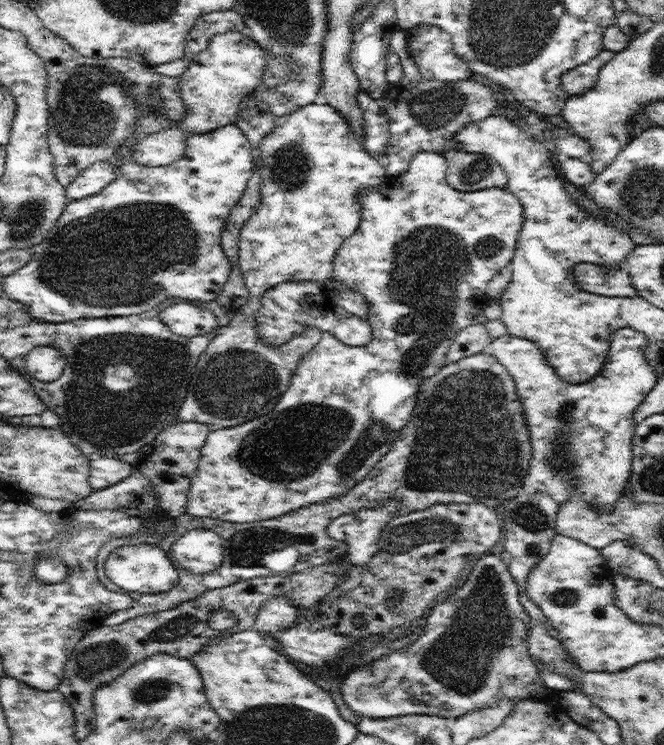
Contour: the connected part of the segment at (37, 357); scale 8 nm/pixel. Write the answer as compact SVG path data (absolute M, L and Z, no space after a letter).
M37 346L25 358L27 370L37 382L55 382L61 378L63 370L67 368L67 358L61 348L55 346Z

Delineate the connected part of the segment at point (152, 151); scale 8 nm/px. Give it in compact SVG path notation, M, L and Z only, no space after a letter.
M225 32L215 34L207 46L189 62L185 74L179 76L179 90L181 90L181 102L185 106L185 118L177 122L177 126L169 126L165 132L149 134L147 138L141 138L133 150L133 162L149 168L161 168L169 166L183 158L187 148L187 138L197 132L209 132L223 128L227 124L233 124L237 120L239 104L241 100L257 90L263 82L265 72L265 56L267 50L263 50L255 40L245 38L239 32Z

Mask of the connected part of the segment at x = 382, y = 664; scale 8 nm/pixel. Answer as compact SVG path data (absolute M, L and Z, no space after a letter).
M501 550L489 552L477 564L473 564L467 572L463 582L459 584L455 594L443 604L431 606L429 614L425 616L427 624L421 636L407 648L387 654L385 658L377 658L369 664L363 664L345 674L341 682L341 698L347 708L359 718L397 718L407 714L417 716L435 716L447 722L459 720L463 714L479 708L489 708L501 700L501 696L513 700L533 700L557 706L561 700L561 692L547 690L545 682L541 680L535 662L527 654L527 632L531 618L525 614L523 604L519 600L517 584L513 582L511 572L507 570L507 558Z

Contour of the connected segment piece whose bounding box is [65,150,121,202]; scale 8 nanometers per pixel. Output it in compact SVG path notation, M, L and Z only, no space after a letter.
M117 150L109 160L97 162L87 166L65 190L67 190L67 200L81 200L81 198L89 198L97 192L101 192L107 184L111 184L115 180L115 170L119 166L119 156L121 150Z

